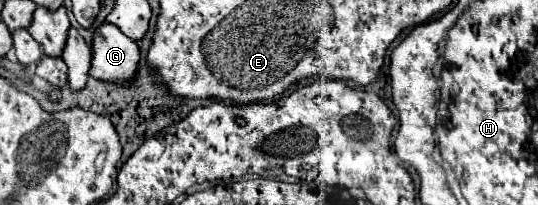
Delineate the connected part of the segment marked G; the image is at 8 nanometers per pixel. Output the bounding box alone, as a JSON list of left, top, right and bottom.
[89,22,137,82]

